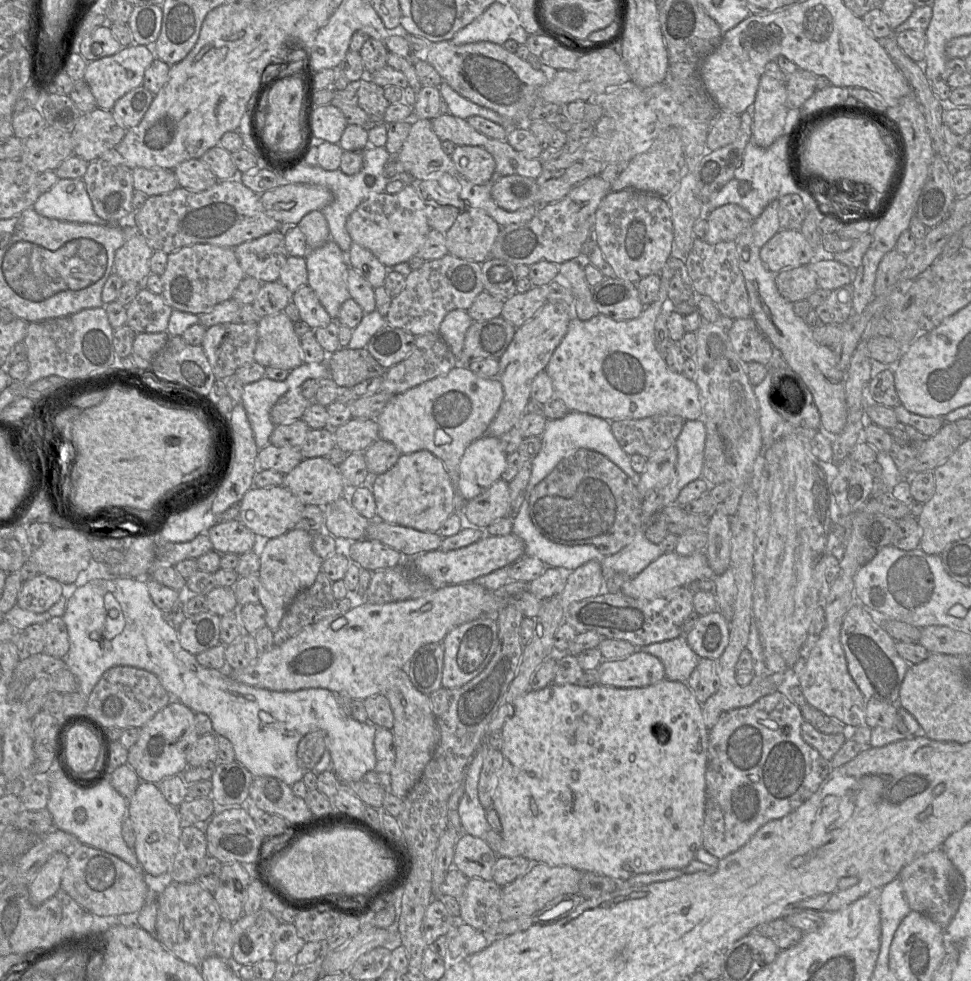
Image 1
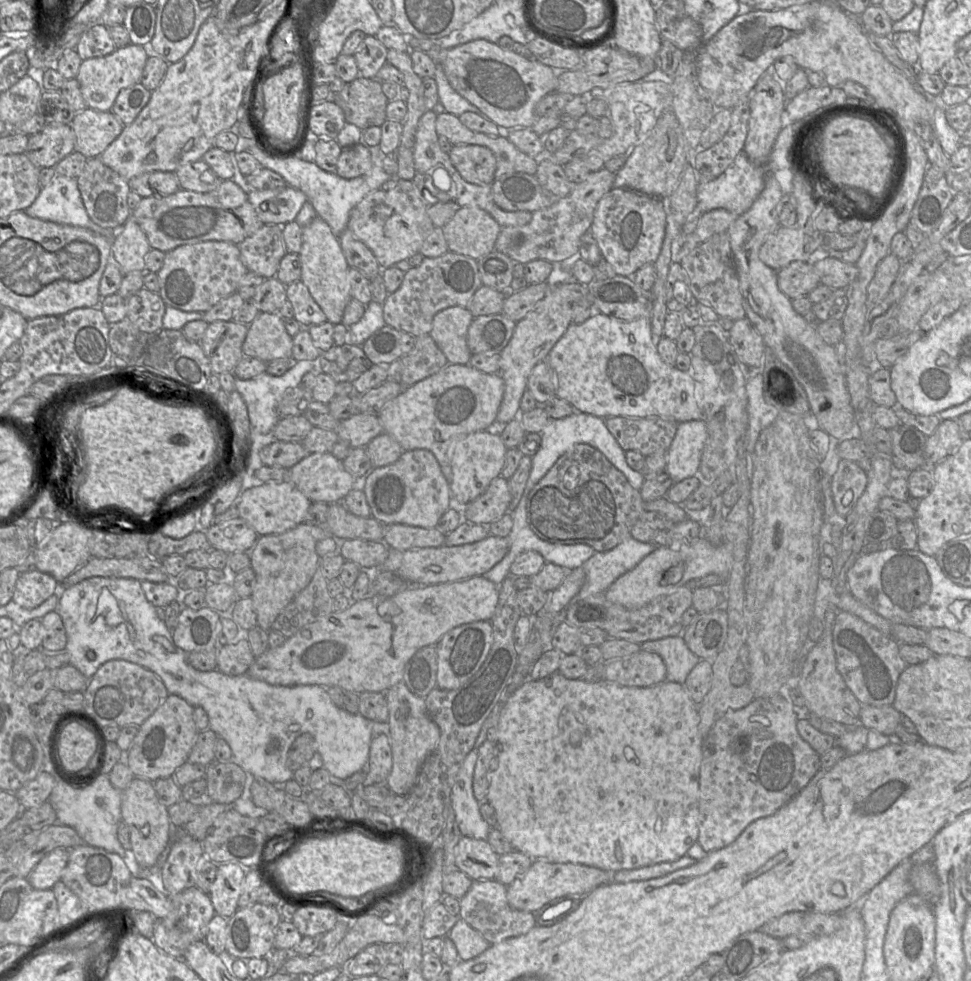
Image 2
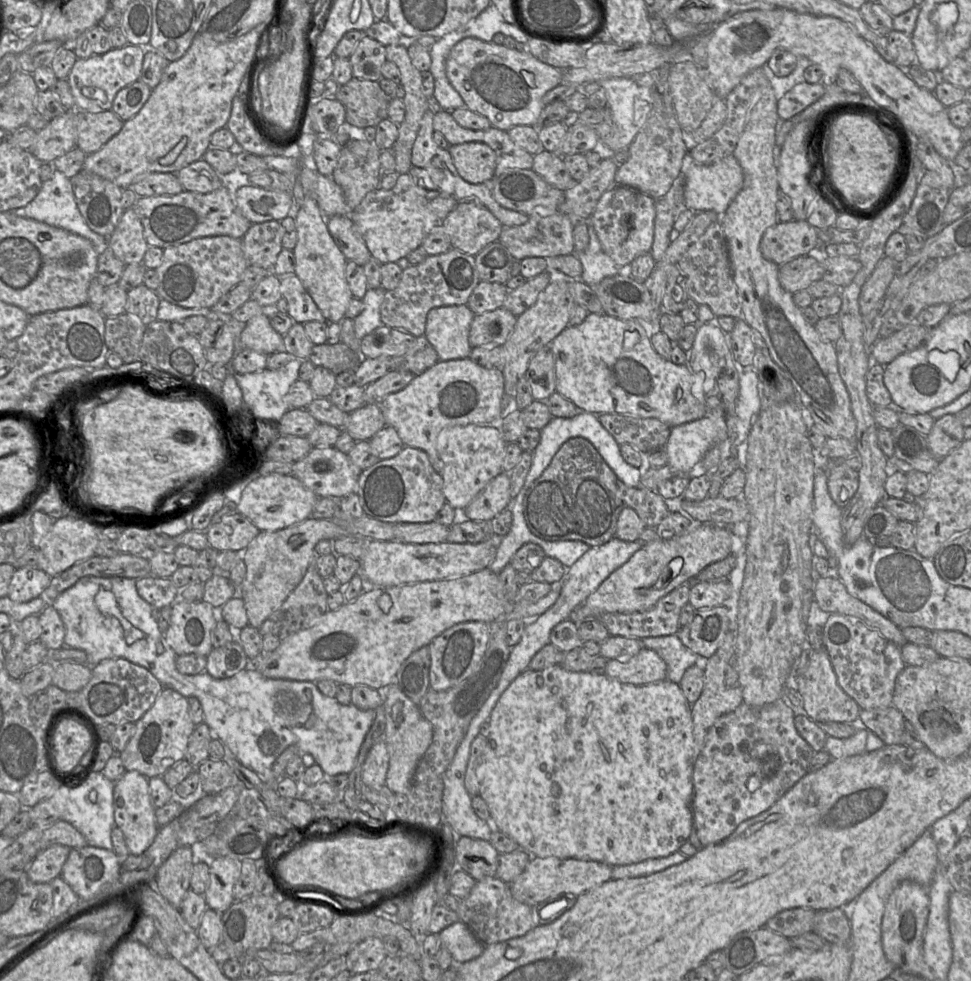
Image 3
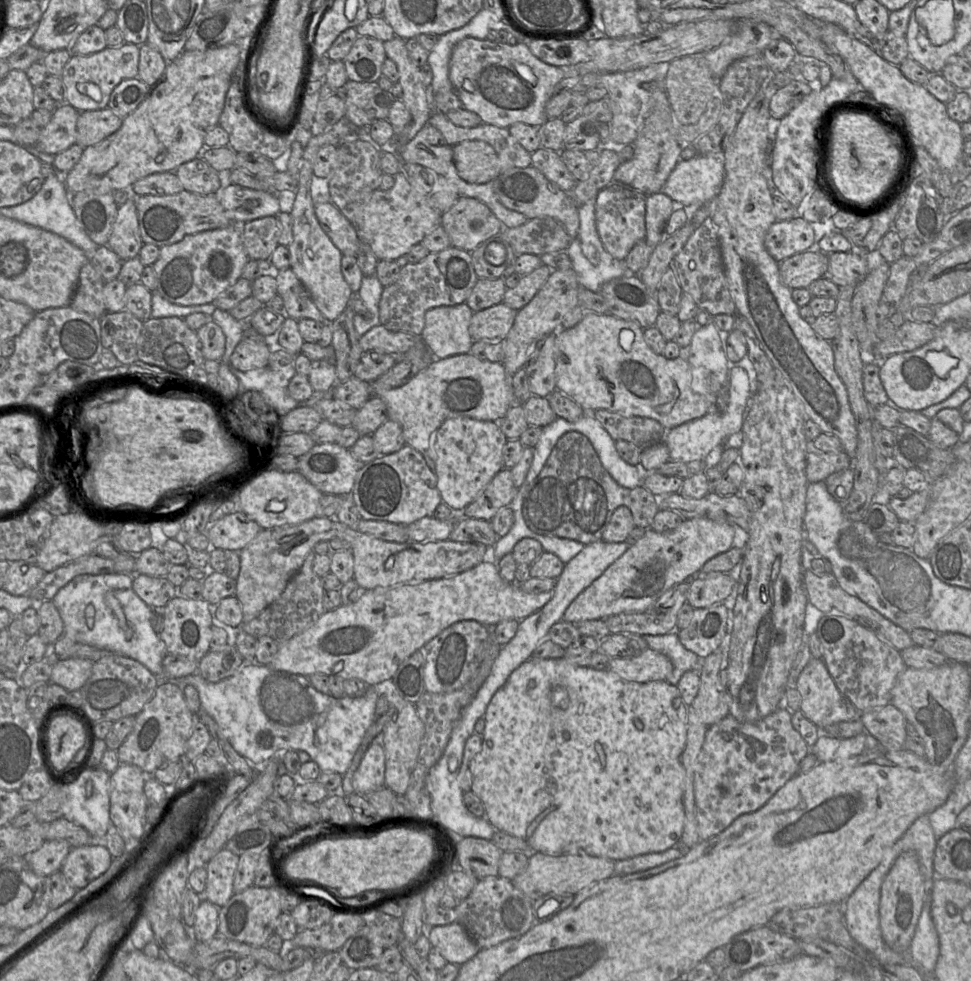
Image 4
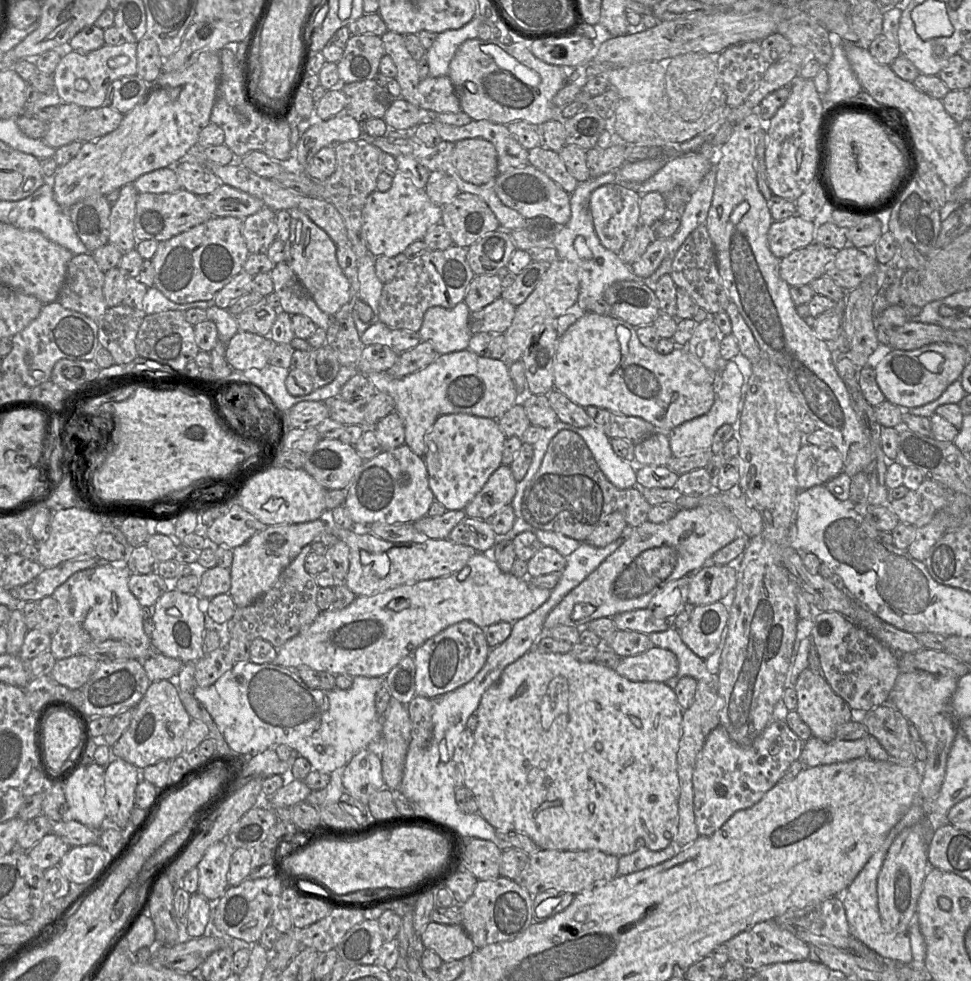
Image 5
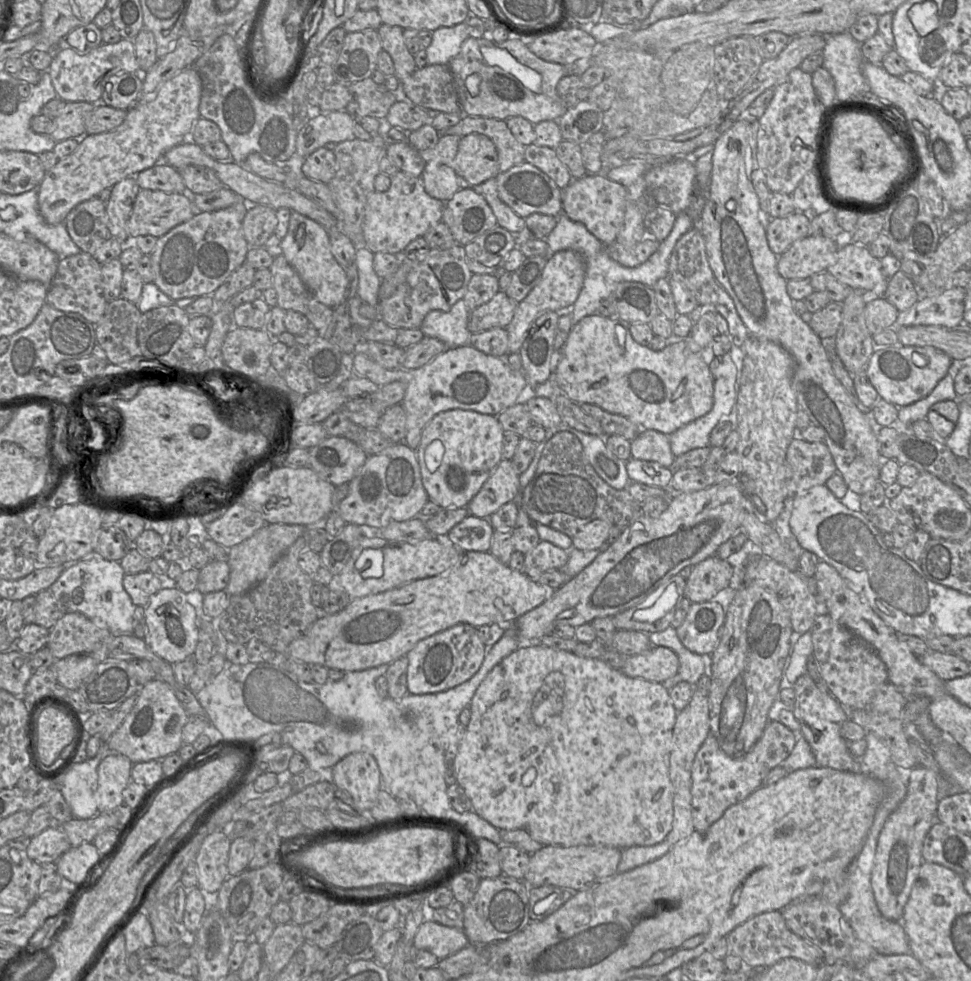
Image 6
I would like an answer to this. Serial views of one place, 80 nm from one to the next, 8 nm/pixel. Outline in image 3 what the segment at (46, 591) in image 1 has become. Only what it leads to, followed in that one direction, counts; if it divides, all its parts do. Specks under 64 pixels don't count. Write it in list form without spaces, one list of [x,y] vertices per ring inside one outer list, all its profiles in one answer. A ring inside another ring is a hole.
[[[36,566],[16,568],[8,586],[7,596],[15,602],[27,602],[49,586],[51,577]]]

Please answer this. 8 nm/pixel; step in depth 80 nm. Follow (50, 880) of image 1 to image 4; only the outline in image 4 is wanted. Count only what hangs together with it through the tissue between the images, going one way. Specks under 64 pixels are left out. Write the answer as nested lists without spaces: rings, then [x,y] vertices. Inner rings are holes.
[[[46,840],[42,846],[25,856],[30,868],[40,876],[60,871],[72,847],[65,840]]]

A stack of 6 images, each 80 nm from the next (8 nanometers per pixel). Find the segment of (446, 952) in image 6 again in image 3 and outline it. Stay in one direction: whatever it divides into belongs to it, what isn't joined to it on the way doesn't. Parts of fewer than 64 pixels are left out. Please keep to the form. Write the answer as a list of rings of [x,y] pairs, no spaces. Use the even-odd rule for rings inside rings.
[[[460,920],[444,928],[438,936],[441,941],[441,947],[448,949],[455,965],[463,964],[479,957],[485,949],[485,944]]]

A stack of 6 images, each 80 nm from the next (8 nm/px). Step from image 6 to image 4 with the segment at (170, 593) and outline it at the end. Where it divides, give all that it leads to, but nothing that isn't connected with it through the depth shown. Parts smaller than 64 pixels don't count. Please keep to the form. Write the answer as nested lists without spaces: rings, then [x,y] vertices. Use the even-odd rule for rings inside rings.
[[[178,594],[163,608],[163,629],[159,637],[168,654],[200,660],[210,650],[212,625],[210,603],[204,599],[189,599]]]

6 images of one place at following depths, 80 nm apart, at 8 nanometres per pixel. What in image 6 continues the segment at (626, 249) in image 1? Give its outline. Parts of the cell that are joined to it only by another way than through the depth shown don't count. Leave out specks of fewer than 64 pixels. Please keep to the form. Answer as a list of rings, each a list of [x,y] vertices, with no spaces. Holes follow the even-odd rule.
[[[598,173],[573,179],[566,188],[561,190],[562,214],[574,222],[583,224],[605,246],[616,242],[630,199],[630,194],[623,185],[610,180],[603,173]]]

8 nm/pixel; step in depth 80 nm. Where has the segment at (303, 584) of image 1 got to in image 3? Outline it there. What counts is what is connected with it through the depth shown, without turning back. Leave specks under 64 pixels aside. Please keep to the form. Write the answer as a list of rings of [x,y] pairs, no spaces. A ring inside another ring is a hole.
[[[308,517],[307,519],[294,524],[292,526],[289,526],[287,528],[283,528],[276,531],[260,531],[259,534],[250,542],[250,544],[245,548],[245,550],[242,552],[242,560],[244,561],[246,565],[246,574],[245,578],[242,582],[242,584],[239,586],[239,596],[243,599],[245,604],[245,609],[248,617],[248,625],[259,628],[261,624],[273,613],[275,612],[284,602],[284,600],[288,597],[288,595],[295,589],[295,587],[301,582],[303,579],[307,568],[310,564],[310,561],[312,559],[312,556],[314,554],[314,548],[316,544],[321,540],[337,540],[340,538],[344,538],[347,536],[355,536],[350,535],[348,531],[346,531],[344,528],[339,526],[334,519],[314,519],[311,517]]]

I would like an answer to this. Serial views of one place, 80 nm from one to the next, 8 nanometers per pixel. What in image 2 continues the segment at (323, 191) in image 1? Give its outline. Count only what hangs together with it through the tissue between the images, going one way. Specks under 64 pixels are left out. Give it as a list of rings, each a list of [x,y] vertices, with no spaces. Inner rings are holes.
[[[289,185],[283,188],[249,190],[248,199],[264,224],[277,225],[285,225],[288,222],[294,221],[303,204],[308,201],[304,192]]]

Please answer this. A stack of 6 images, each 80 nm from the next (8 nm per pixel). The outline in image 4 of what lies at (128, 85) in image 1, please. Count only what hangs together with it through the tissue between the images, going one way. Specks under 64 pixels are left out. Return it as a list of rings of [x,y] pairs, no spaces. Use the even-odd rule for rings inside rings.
[[[133,43],[106,47],[89,55],[72,54],[61,75],[64,102],[79,112],[107,108],[113,89],[121,81],[138,76],[139,54],[140,46]]]

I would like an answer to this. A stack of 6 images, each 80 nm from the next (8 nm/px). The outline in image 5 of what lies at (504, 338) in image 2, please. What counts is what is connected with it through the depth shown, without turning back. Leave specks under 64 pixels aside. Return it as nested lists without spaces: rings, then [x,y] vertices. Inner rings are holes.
[[[500,297],[483,309],[470,312],[470,333],[505,334],[512,324],[515,312],[516,307]]]

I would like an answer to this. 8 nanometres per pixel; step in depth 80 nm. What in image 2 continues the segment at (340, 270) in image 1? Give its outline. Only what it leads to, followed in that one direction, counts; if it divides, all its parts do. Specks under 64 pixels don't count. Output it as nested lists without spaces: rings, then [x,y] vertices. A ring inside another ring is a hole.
[[[319,216],[302,228],[301,281],[308,288],[315,302],[322,309],[327,321],[336,325],[343,320],[344,310],[352,299],[349,283],[349,265],[341,248],[339,238]]]

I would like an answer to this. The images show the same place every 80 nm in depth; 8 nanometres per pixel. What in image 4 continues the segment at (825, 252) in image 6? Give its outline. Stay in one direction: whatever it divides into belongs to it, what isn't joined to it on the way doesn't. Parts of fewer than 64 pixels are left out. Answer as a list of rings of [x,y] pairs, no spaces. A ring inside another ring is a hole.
[[[817,245],[779,263],[782,283],[790,288],[805,288],[824,277],[828,267],[828,255],[817,249]]]

